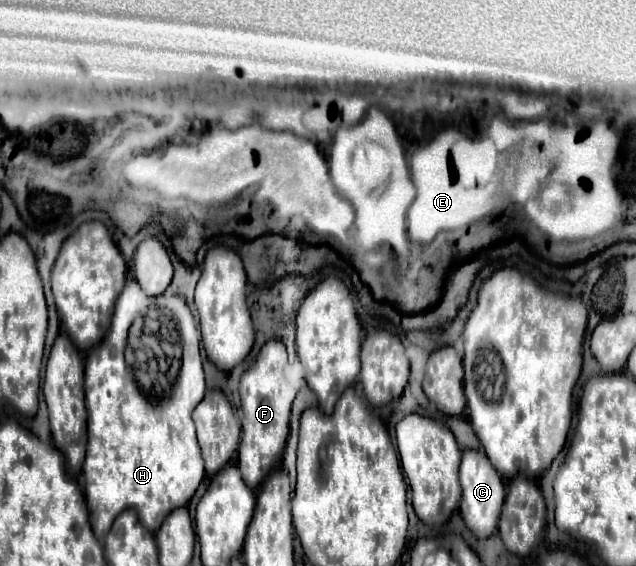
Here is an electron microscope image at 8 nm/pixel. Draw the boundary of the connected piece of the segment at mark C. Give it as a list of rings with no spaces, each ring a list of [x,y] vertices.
[[[464,450],[462,452],[462,464],[460,464],[460,486],[462,486],[462,500],[460,500],[460,512],[466,522],[466,526],[478,536],[488,538],[496,532],[500,508],[504,504],[504,482],[496,470],[492,470],[492,464],[488,458],[484,458],[484,452],[478,450]]]

